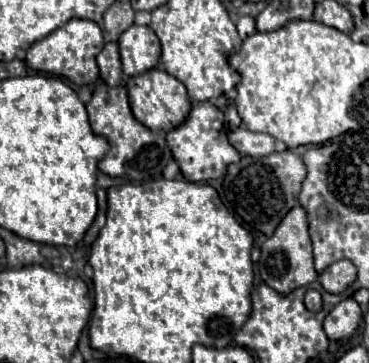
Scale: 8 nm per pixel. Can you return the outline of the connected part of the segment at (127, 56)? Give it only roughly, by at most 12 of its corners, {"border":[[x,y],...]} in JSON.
{"border":[[150,26],[118,38],[126,76],[152,70],[160,42]]}

